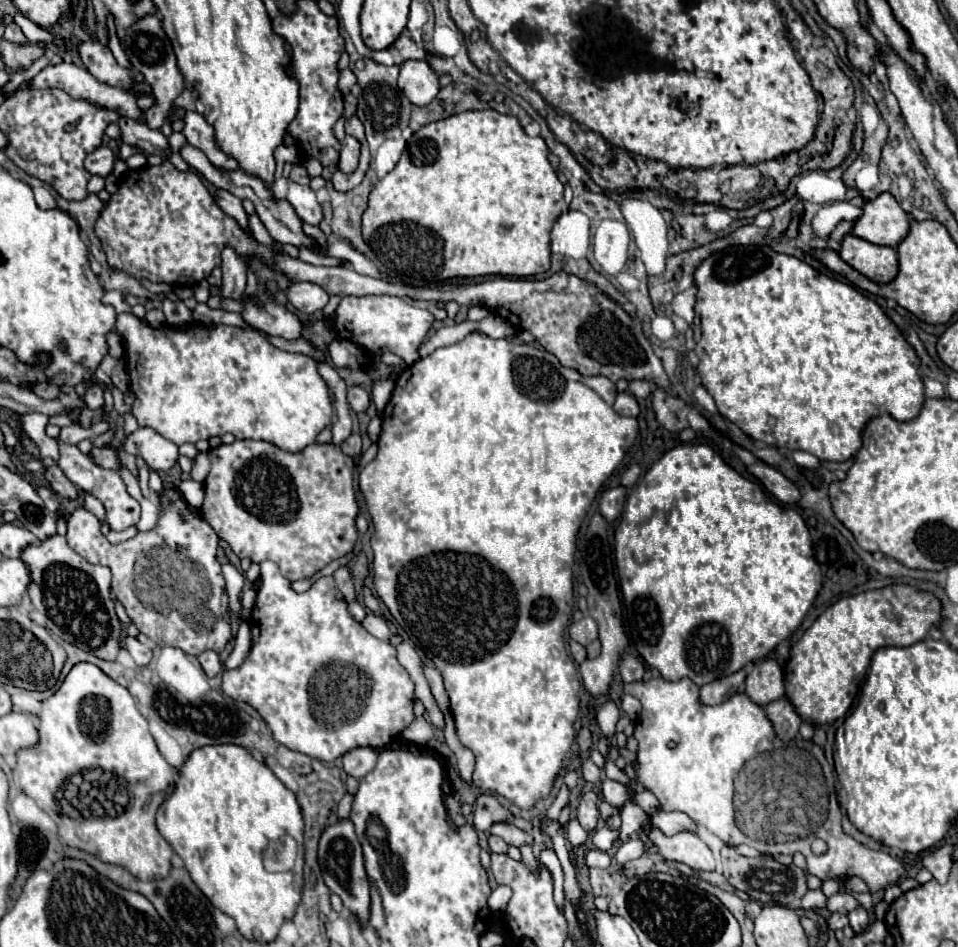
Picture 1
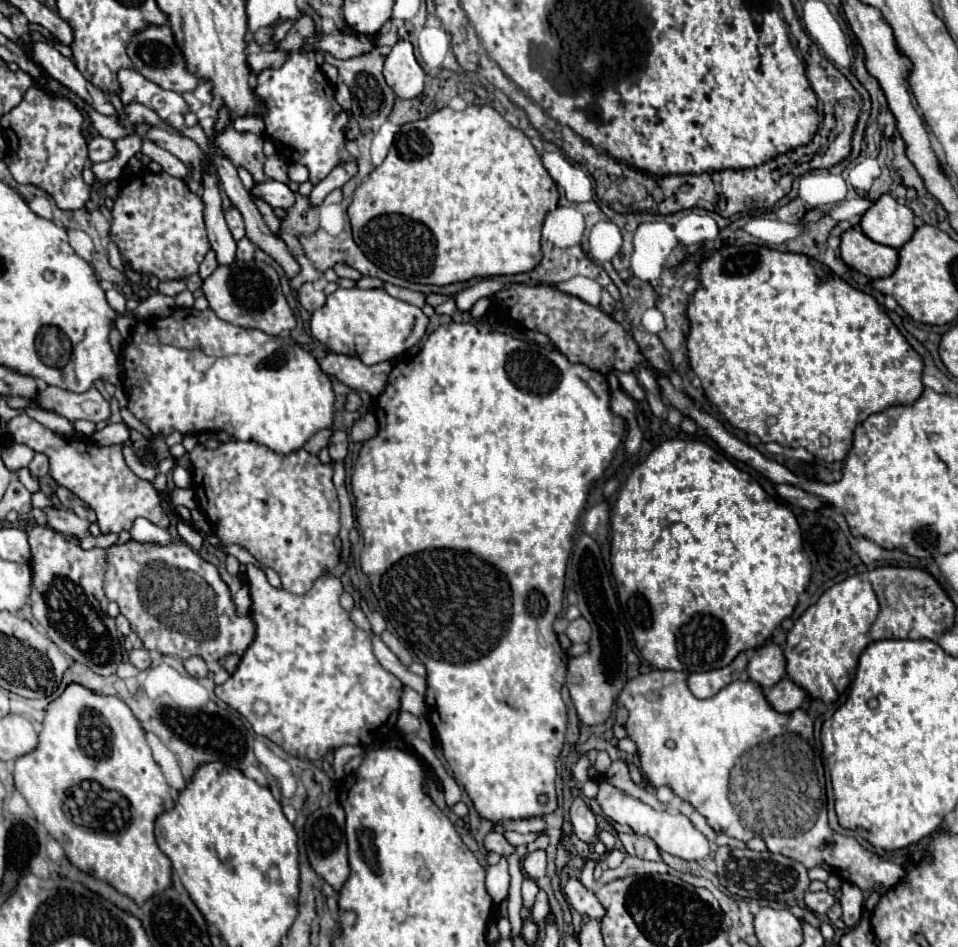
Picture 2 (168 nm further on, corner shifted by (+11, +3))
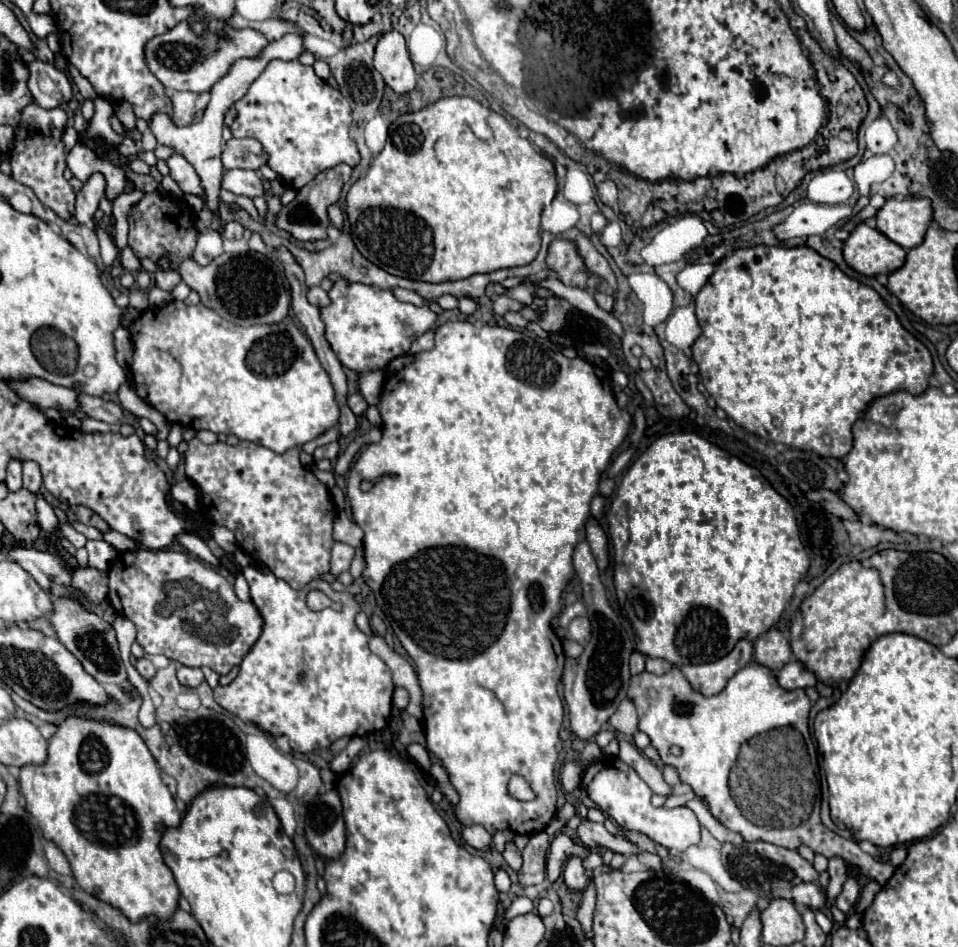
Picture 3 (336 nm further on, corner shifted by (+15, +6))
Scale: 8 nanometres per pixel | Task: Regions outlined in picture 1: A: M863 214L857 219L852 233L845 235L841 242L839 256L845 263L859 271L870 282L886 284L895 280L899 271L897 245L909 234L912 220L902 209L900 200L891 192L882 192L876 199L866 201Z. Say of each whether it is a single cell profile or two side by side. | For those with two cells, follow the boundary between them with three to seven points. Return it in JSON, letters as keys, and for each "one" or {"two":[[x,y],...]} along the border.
{"A":{"two":[[851,235],[860,236],[875,244],[893,246],[895,248]]}}

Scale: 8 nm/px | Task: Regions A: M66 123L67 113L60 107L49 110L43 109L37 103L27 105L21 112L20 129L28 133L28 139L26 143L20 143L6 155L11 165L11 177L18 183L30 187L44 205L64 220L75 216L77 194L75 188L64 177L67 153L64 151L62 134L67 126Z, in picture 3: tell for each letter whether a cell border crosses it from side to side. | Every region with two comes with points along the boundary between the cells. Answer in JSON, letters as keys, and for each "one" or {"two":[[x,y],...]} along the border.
{"A":"one"}

